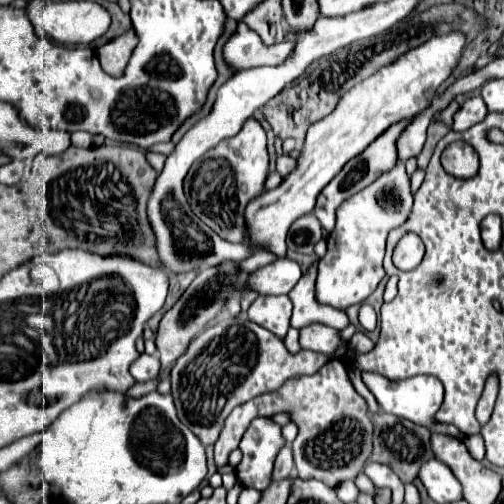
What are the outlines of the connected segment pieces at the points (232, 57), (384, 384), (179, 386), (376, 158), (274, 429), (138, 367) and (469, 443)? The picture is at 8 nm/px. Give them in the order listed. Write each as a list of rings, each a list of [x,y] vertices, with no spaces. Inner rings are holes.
[[[245,22],[237,24],[235,34],[223,46],[223,60],[231,72],[241,72],[255,66],[277,66],[291,54],[295,42],[279,42],[273,46],[263,44],[261,36]]]
[[[363,372],[363,382],[373,392],[375,400],[377,400],[377,404],[383,412],[407,418],[407,420],[411,420],[415,424],[423,424],[427,428],[431,424],[435,424],[433,416],[443,402],[443,384],[435,376],[413,376],[413,378],[407,378],[407,380],[391,382],[377,372]]]
[[[243,316],[221,320],[201,332],[171,368],[171,394],[175,400],[177,416],[201,440],[203,446],[215,444],[225,418],[235,406],[265,392],[277,390],[287,378],[303,374],[311,376],[329,360],[345,360],[351,364],[355,360],[355,352],[343,346],[333,354],[311,350],[291,354],[281,338],[275,338],[275,334],[255,326]]]
[[[397,122],[395,126],[391,126],[391,130],[385,130],[381,134],[379,140],[375,140],[371,146],[367,146],[367,150],[363,154],[359,154],[359,158],[353,158],[351,162],[347,162],[347,166],[343,166],[343,170],[331,180],[331,186],[325,186],[323,192],[317,198],[317,206],[315,206],[315,216],[319,218],[321,226],[331,232],[335,228],[335,210],[339,208],[339,204],[343,200],[347,200],[349,196],[353,196],[355,192],[363,190],[365,186],[369,186],[371,182],[375,182],[375,178],[379,178],[379,174],[383,174],[383,170],[389,170],[391,166],[395,166],[397,162],[397,148],[395,148],[395,140],[397,136],[405,130],[407,122]]]
[[[255,418],[239,444],[243,458],[237,464],[235,474],[241,484],[259,492],[265,490],[271,484],[275,458],[285,444],[277,424],[269,418]]]
[[[141,354],[129,368],[131,376],[135,378],[135,382],[149,382],[149,380],[155,380],[159,376],[159,358],[153,354]]]
[[[467,436],[467,438],[465,438],[465,446],[467,446],[469,454],[471,454],[475,460],[483,460],[483,458],[485,458],[483,438],[479,438],[479,436]]]

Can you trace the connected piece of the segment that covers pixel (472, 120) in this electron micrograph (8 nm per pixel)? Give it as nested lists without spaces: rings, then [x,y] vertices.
[[[480,95],[467,98],[453,116],[453,130],[463,132],[463,130],[471,128],[473,124],[483,121],[487,114],[487,107]]]

